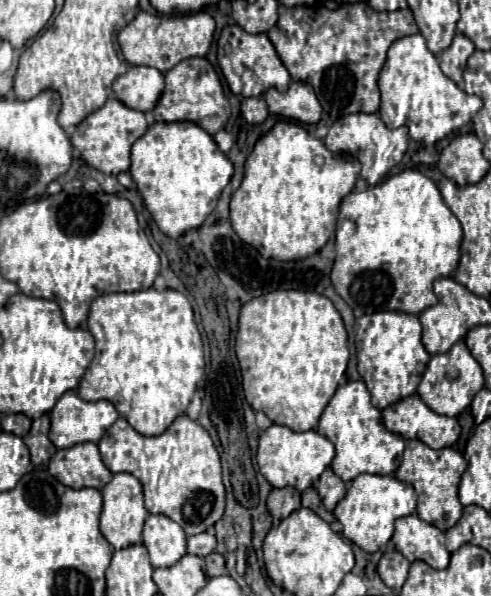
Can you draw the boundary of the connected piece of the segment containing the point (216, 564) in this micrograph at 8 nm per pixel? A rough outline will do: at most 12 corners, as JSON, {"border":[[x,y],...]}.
{"border":[[220,553],[206,555],[208,577],[226,573],[224,557]]}

